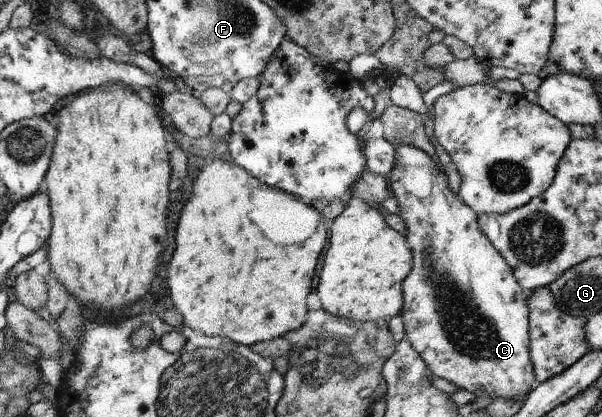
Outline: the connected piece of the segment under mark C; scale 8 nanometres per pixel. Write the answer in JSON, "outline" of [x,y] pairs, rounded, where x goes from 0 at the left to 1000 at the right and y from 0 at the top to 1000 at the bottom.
{"outline":[[[668,345],[656,353],[656,388],[654,400],[641,422],[646,439],[646,451],[661,482],[664,499],[663,518],[673,530],[674,554],[671,568],[676,573],[678,592],[686,607],[686,640],[683,655],[676,659],[674,674],[669,679],[671,691],[671,736],[669,770],[673,779],[673,808],[681,815],[684,832],[696,844],[703,861],[709,868],[709,878],[716,882],[718,894],[724,904],[734,904],[751,918],[756,918],[761,930],[774,933],[794,950],[814,947],[824,962],[827,954],[870,954],[890,923],[887,873],[882,863],[880,827],[880,736],[877,736],[875,712],[869,686],[857,669],[849,638],[842,624],[836,619],[836,609],[821,590],[816,576],[799,544],[794,544],[796,520],[782,496],[777,496],[771,480],[761,477],[761,465],[754,468],[744,448],[744,424],[734,415],[734,405],[728,400],[728,388],[709,365],[701,362],[696,353]]]}

